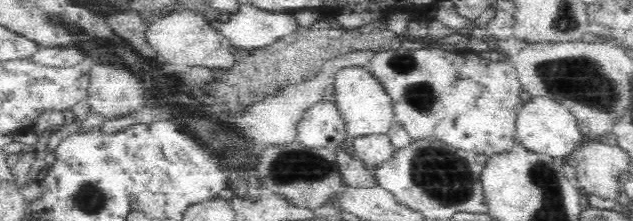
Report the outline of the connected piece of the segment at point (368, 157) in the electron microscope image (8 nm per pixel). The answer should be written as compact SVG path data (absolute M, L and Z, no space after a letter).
M387 133L355 136L347 146L355 158L363 161L369 168L391 158L396 151Z

